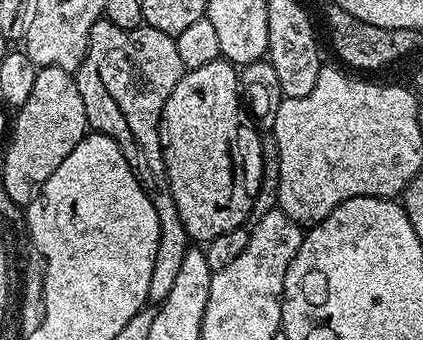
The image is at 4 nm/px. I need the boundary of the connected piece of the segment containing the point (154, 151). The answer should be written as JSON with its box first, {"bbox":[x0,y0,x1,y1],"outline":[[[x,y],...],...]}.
{"bbox":[75,20,191,304],"outline":[[[99,20],[91,28],[87,56],[75,72],[89,126],[119,144],[119,152],[123,152],[133,174],[141,181],[151,204],[155,204],[155,216],[159,216],[159,248],[149,289],[149,302],[153,304],[160,304],[167,292],[171,292],[183,265],[183,256],[191,248],[190,236],[183,228],[183,220],[179,220],[179,208],[175,208],[169,182],[165,179],[161,151],[161,113],[167,96],[171,96],[171,88],[179,84],[185,71],[174,35],[144,24],[128,30]]]}

